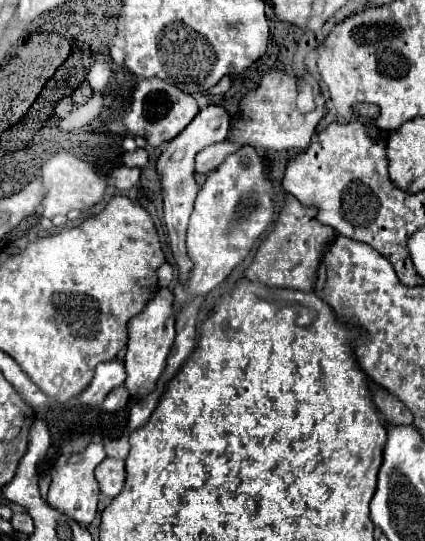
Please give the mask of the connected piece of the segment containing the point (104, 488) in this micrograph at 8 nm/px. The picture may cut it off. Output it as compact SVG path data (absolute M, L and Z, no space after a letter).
M107 457L97 469L95 479L99 483L99 489L105 497L115 497L121 493L125 483L125 461L123 459L111 459Z

